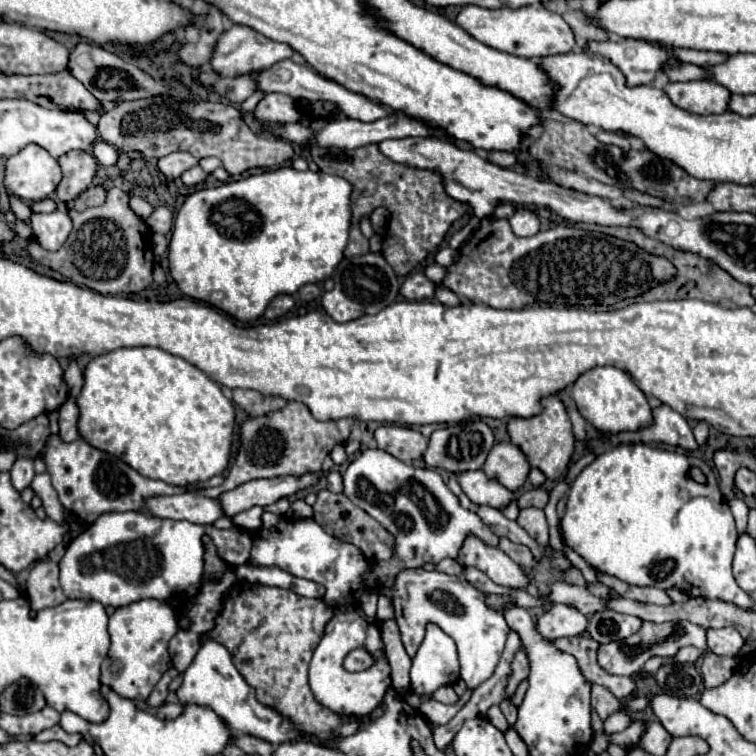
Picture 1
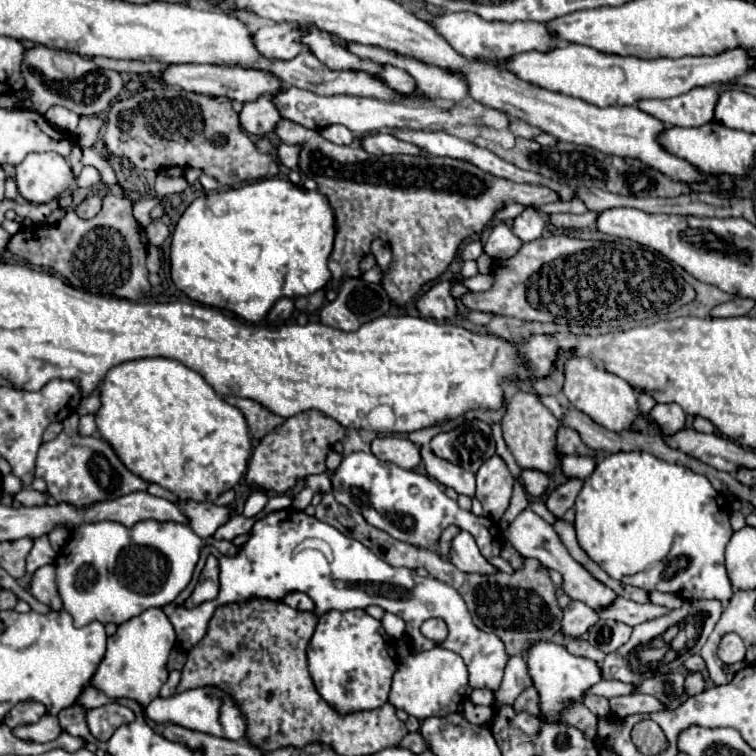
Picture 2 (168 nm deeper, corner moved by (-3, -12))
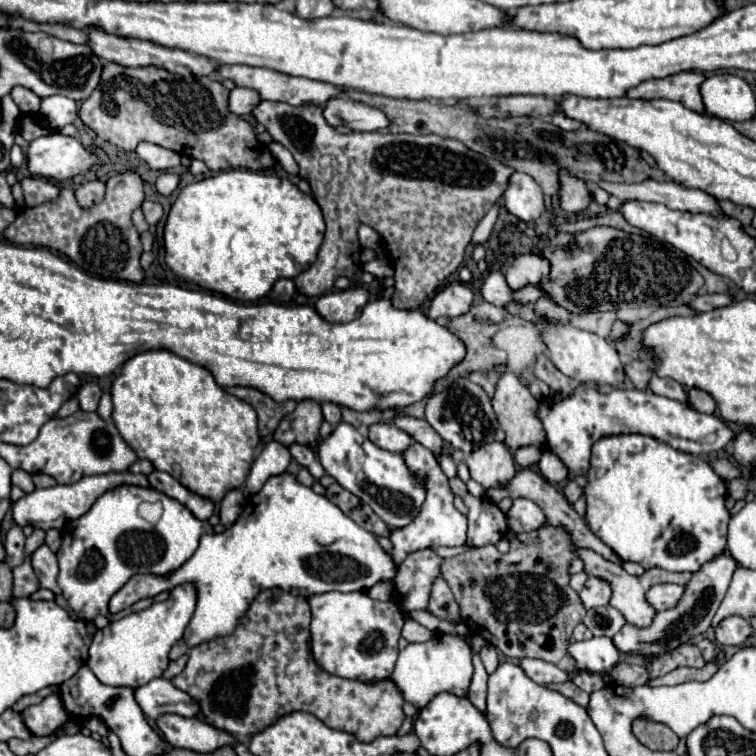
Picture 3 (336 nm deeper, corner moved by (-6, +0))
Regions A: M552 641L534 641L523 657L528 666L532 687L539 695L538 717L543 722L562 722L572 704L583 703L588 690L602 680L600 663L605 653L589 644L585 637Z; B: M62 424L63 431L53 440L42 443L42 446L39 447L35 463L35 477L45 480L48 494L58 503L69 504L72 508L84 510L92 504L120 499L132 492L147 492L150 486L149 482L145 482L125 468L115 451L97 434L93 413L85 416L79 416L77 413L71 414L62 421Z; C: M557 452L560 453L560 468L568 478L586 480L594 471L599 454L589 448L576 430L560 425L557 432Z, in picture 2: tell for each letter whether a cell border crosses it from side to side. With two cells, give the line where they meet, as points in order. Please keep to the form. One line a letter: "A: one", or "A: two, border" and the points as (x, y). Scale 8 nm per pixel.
A: two, border (563, 642), (563, 646), (570, 653), (588, 657), (598, 664)
B: two, border (80, 416), (77, 420), (77, 431), (81, 435), (96, 434)
C: two, border (596, 454), (564, 454), (561, 456)

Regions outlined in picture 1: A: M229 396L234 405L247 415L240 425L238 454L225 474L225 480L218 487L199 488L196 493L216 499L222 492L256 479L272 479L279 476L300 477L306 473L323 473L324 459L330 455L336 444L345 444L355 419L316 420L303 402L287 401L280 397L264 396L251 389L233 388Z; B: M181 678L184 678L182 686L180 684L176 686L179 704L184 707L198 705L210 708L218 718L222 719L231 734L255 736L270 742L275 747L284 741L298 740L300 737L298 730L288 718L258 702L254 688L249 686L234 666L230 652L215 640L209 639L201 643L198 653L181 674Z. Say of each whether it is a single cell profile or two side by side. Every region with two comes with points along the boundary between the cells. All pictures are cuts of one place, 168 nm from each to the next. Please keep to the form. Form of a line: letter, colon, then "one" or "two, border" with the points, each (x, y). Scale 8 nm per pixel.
A: two, border (287, 401), (280, 409), (275, 409), (264, 415), (247, 417)
B: one

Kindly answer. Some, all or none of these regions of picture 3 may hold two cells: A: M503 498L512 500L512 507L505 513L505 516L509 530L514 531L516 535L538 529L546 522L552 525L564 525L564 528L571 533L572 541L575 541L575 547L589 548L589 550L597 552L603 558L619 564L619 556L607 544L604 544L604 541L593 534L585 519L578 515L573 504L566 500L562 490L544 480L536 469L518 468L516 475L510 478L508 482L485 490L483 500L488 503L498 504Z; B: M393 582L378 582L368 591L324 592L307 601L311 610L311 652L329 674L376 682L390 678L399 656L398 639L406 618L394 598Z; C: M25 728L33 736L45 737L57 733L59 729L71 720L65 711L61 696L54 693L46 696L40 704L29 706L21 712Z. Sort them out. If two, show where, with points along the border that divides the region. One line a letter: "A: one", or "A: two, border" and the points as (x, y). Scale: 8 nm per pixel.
A: two, border (512, 500), (518, 497), (531, 499), (543, 512), (546, 521)
B: two, border (367, 591), (374, 599), (394, 600)
C: one

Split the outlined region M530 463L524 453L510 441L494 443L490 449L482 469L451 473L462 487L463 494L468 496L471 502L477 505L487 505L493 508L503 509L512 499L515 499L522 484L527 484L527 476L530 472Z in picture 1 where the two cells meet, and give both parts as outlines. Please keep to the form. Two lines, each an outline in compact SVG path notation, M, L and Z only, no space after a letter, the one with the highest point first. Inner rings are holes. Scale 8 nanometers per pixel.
M510 441L494 443L482 469L486 477L499 482L512 493L520 492L522 484L527 484L530 463L524 453Z
M483 470L463 471L451 473L462 487L463 494L477 505L487 505L503 509L517 494L504 488L499 482L486 477Z

